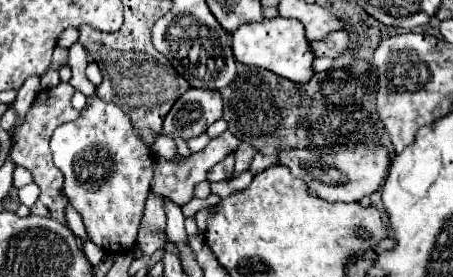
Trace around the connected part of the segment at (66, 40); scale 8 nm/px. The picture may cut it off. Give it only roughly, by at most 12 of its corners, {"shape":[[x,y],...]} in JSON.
{"shape":[[69,27],[60,35],[57,47],[69,49],[78,40],[78,29]]}

